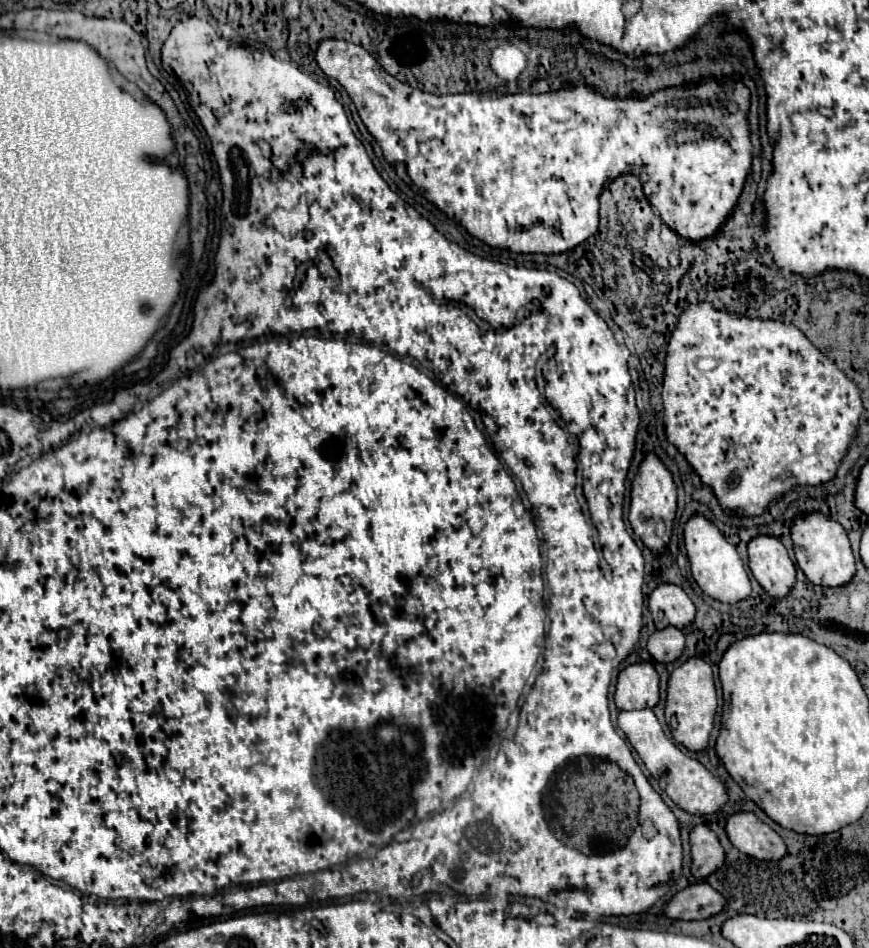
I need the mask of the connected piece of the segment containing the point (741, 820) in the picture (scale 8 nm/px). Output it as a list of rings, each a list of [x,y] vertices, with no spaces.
[[[749,811],[731,815],[725,823],[725,831],[729,841],[749,857],[771,861],[787,853],[783,839],[767,823],[763,823],[759,817],[755,817]]]

